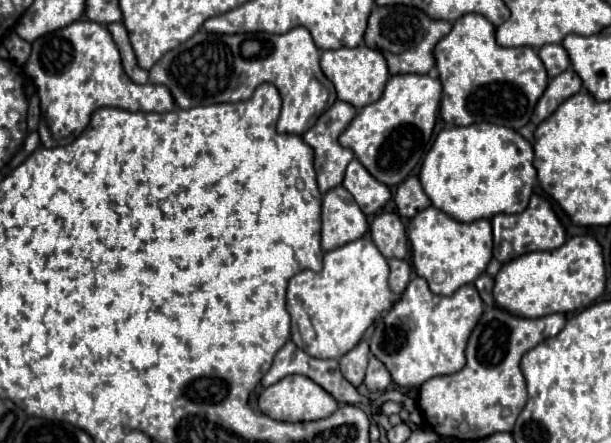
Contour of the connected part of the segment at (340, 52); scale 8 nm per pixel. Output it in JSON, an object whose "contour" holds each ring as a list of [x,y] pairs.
{"contour":[[[358,45],[354,49],[342,47],[336,51],[324,51],[320,59],[320,67],[324,75],[334,83],[338,99],[350,103],[356,109],[362,109],[380,99],[384,85],[388,81],[388,67],[380,51],[374,51],[366,45]]]}

